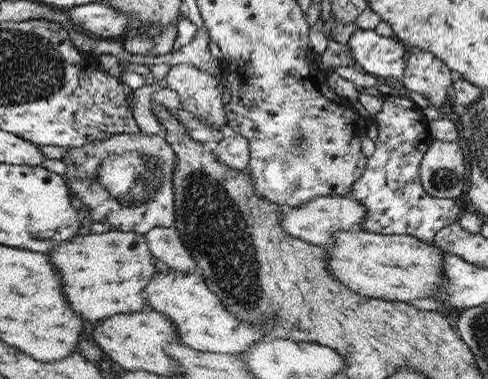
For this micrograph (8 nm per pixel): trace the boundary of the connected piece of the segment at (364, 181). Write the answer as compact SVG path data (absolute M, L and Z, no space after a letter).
M387 95L383 96L381 110L373 116L371 122L378 128L378 136L374 141L375 150L368 158L361 178L354 182L349 192L351 198L366 206L366 220L362 222L363 230L373 234L408 235L427 244L433 243L439 230L460 220L464 205L461 200L435 199L425 192L422 185L419 165L433 141L428 131L429 120L415 102Z

